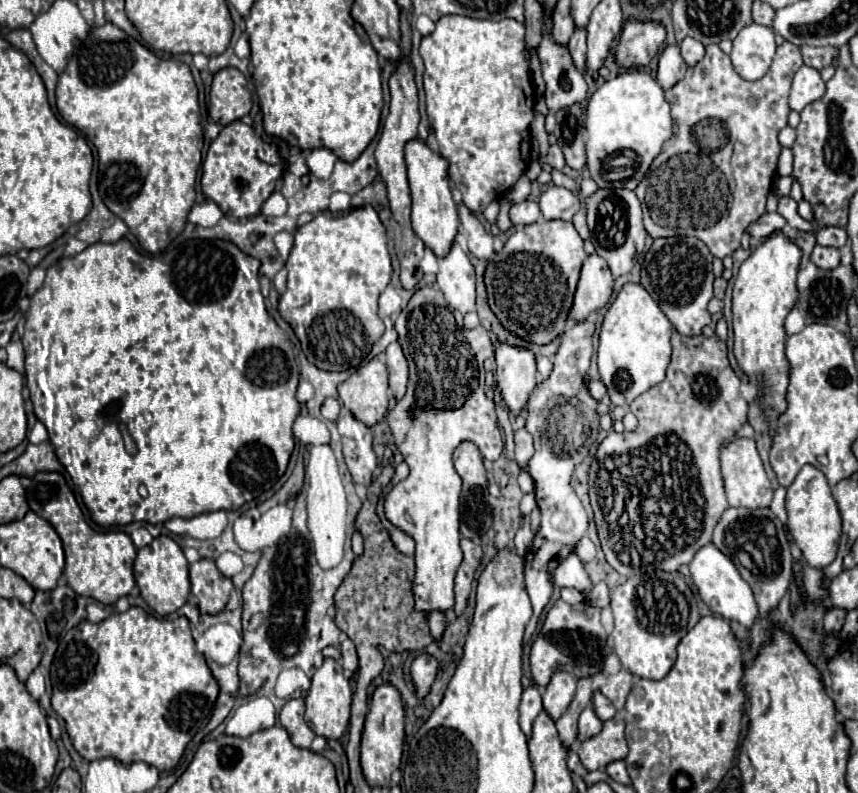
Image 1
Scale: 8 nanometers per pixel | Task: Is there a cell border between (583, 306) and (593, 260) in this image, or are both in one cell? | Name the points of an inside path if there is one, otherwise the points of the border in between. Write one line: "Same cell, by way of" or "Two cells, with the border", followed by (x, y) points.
Same cell, by way of (587, 283)

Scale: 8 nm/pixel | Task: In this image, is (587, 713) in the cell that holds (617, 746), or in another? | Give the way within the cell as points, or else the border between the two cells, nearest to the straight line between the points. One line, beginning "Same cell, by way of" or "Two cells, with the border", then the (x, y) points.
Two cells, with the border (582, 742), (597, 735), (597, 733), (599, 733), (599, 731), (601, 731), (601, 729), (603, 728), (604, 722)

